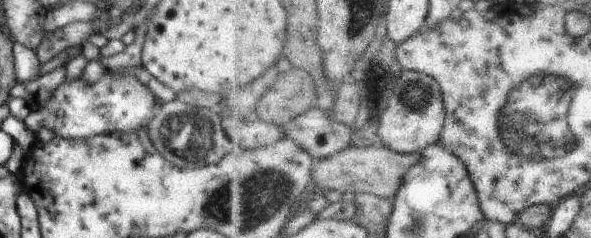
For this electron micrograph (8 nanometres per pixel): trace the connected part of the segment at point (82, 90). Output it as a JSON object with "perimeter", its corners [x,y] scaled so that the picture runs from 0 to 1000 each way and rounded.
{"perimeter":[[[179,294],[178,311],[161,353],[147,353],[137,324],[129,336],[110,340],[83,424],[63,429],[54,420],[47,429],[52,471],[44,487],[44,525],[59,559],[69,534],[80,534],[88,542],[95,571],[130,588],[147,588],[161,567],[190,555],[225,555],[250,534],[267,466],[267,437],[262,416],[264,408],[250,361],[240,353],[222,303],[200,319],[195,298]]]}

